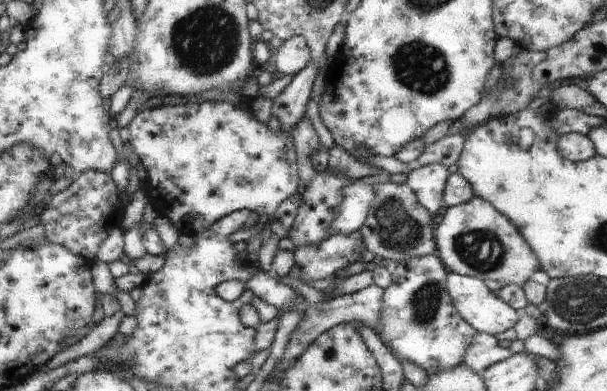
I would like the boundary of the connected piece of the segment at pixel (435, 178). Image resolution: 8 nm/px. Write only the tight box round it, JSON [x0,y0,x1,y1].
[406,164,449,213]

